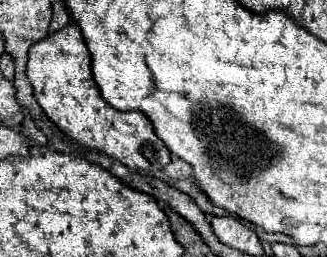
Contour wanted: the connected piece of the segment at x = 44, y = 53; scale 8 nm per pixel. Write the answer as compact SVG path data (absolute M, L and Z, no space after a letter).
M68 24L28 50L26 76L46 116L78 144L104 152L134 172L158 172L168 166L170 150L156 136L150 120L142 112L118 112L100 96L92 78L90 52L76 24Z

